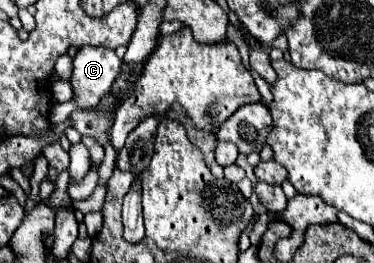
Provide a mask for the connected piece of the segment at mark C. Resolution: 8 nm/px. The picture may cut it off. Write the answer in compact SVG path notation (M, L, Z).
M81 47L73 59L71 85L81 105L99 105L121 71L121 59L105 47Z

